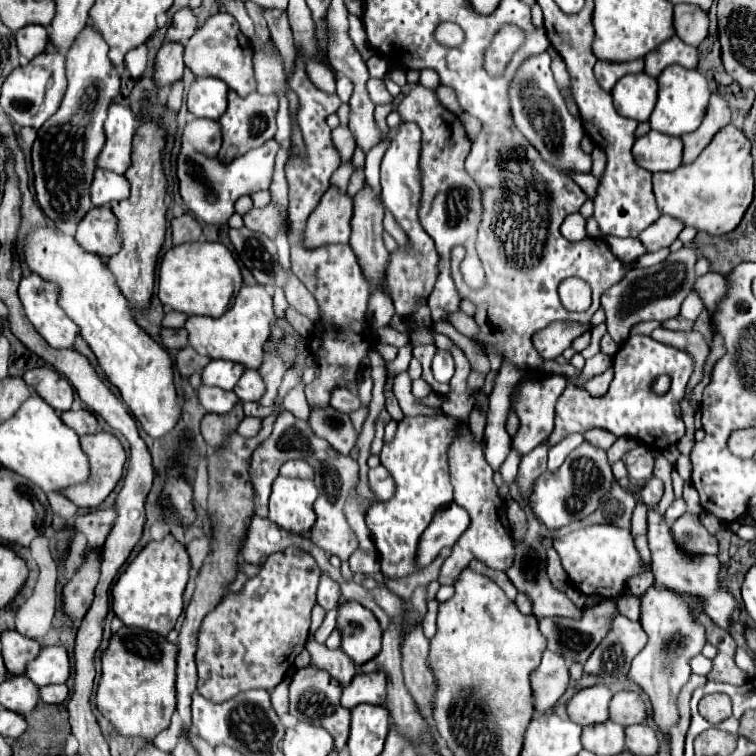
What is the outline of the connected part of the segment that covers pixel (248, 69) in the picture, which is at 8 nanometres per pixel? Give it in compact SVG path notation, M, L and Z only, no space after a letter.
M225 11L211 15L205 21L205 25L199 27L185 45L185 65L197 77L217 77L225 81L227 87L233 89L237 95L249 95L249 91L255 89L251 59L253 59L253 47L249 39L239 31L237 21Z

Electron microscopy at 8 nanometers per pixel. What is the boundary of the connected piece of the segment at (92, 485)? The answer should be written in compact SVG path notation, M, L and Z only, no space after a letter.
M93 433L93 435L83 435L81 437L81 449L83 453L89 457L89 479L85 483L79 483L79 485L73 485L73 487L67 487L65 491L61 491L61 495L65 495L71 503L75 503L77 507L83 507L83 509L91 509L91 507L99 507L105 497L115 489L117 481L121 479L123 475L123 465L125 465L125 449L121 445L121 441L111 435L111 433Z

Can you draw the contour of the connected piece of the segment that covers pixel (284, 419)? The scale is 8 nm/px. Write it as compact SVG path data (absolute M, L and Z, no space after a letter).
M283 411L273 427L273 433L253 451L251 457L251 467L249 467L249 479L255 489L255 507L267 507L269 493L271 493L271 483L279 475L279 467L287 459L305 459L313 469L315 469L315 485L319 489L319 499L315 501L315 513L317 521L313 525L313 543L321 547L323 551L337 555L341 561L349 561L349 557L357 549L357 537L349 529L345 515L343 515L343 503L357 479L357 461L353 461L347 455L341 455L335 451L325 439L319 439L311 429L307 421L295 419L289 411Z

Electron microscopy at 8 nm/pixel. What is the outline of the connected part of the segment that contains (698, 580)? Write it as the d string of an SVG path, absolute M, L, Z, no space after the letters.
M657 509L649 511L649 549L651 549L651 559L653 559L653 575L655 575L655 587L665 587L671 589L679 595L689 595L689 597L699 597L703 601L703 611L711 617L711 621L721 627L723 631L729 631L731 627L731 615L735 611L735 597L729 591L729 587L719 581L719 569L721 563L715 555L701 555L701 557L689 557L679 551L679 547L673 543L673 537L669 533L669 527L665 519L657 513Z

